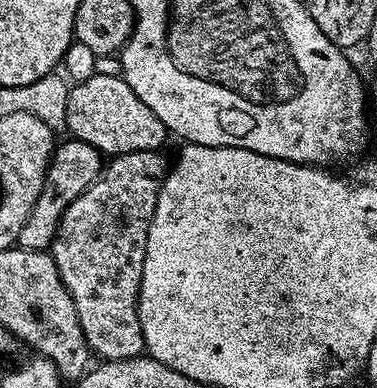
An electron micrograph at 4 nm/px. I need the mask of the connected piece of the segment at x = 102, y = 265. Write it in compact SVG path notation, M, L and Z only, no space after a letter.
M158 149L112 156L99 178L64 211L50 247L61 283L77 307L83 340L96 358L120 361L144 352L139 322L139 292L145 251L159 192L169 161Z

